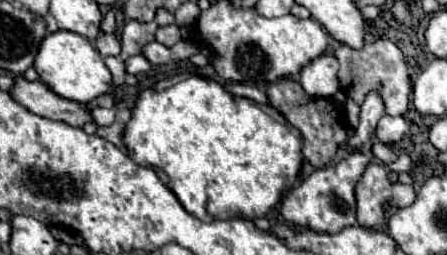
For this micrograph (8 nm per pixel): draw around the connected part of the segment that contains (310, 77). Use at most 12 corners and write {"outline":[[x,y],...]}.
{"outline":[[320,55],[300,73],[312,97],[340,91],[338,59]]}

